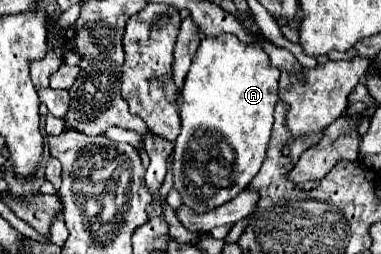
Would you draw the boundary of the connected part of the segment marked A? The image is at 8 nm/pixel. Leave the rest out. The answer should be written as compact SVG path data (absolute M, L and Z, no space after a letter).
M235 34L221 36L203 36L193 60L189 74L185 76L185 84L181 90L183 102L179 108L181 116L181 134L175 140L173 154L173 180L175 190L181 194L183 204L195 212L213 210L221 204L235 198L253 176L259 172L265 150L271 138L273 128L273 108L279 100L277 96L279 70L271 66L267 52L259 42L245 44Z

